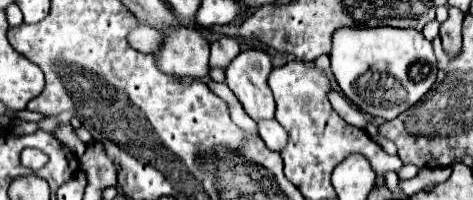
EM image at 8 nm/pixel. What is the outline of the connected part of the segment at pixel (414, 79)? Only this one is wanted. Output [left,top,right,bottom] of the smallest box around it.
[332,28,436,120]

